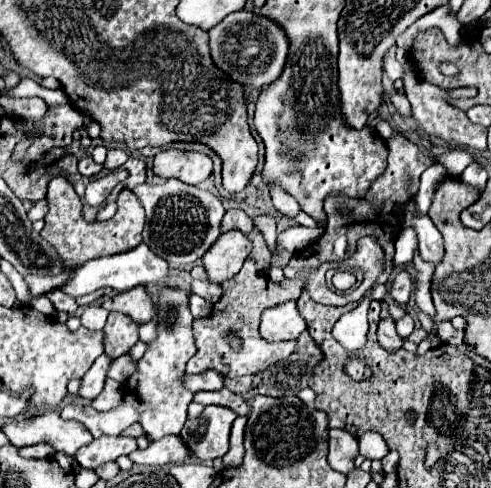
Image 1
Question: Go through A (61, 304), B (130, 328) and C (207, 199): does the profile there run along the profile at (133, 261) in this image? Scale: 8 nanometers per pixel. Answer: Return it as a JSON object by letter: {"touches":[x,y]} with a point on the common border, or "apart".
{"A":{"touches":[67,293]},"B":"apart","C":{"touches":[157,253]}}

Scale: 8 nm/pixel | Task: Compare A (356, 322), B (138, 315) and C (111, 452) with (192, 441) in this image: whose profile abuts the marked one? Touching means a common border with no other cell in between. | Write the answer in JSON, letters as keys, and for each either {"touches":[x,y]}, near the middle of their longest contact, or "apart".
{"A":"apart","B":"apart","C":"apart"}

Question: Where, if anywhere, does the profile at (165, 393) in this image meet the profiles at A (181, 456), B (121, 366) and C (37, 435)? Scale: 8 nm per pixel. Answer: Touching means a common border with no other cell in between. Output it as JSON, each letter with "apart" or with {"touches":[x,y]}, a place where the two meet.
{"A":{"touches":[164,436]},"B":{"touches":[132,373]},"C":{"touches":[76,422]}}

